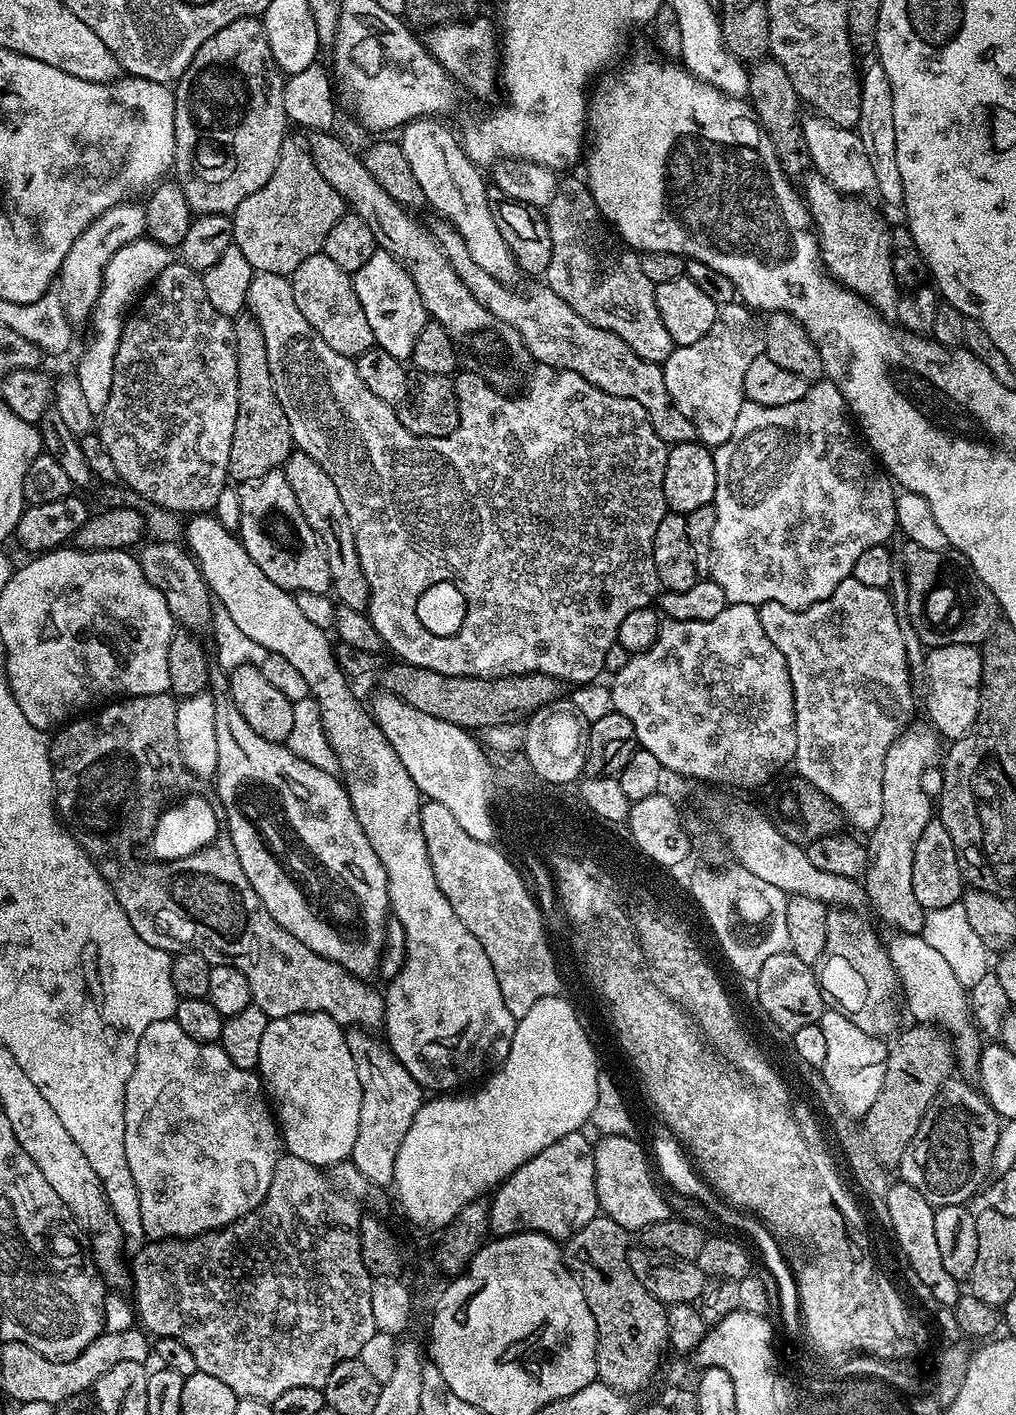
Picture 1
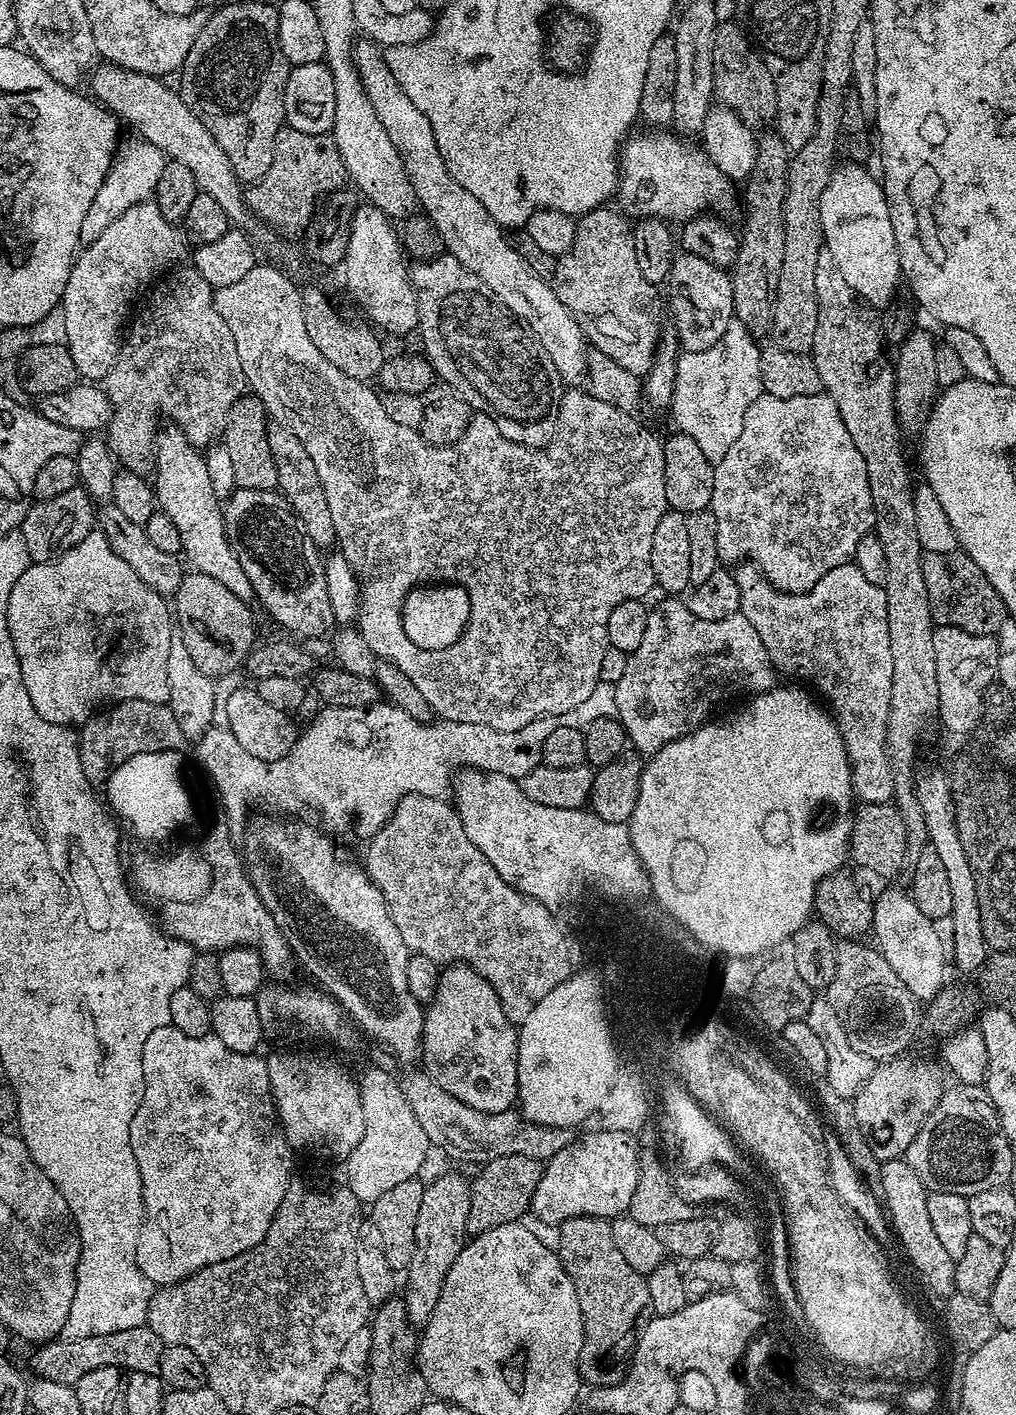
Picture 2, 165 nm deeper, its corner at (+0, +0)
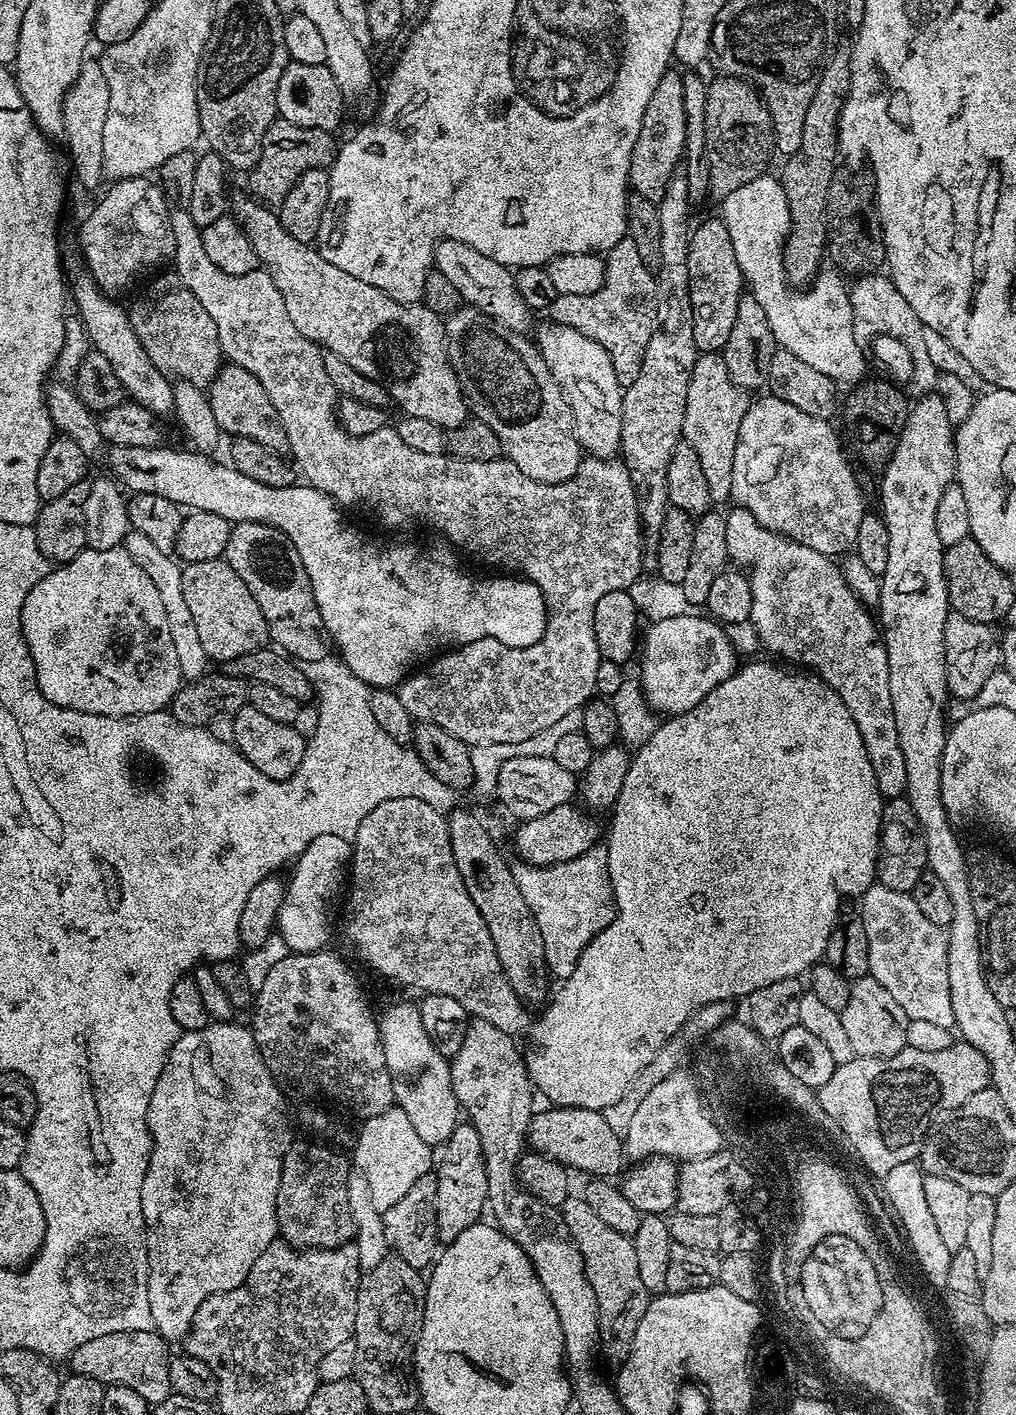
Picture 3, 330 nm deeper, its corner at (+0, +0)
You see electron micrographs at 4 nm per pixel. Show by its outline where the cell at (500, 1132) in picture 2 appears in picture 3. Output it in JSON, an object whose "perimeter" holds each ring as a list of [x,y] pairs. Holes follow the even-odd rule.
{"perimeter":[[[552,1107],[549,1112],[533,1111],[526,1141],[531,1151],[549,1156],[569,1170],[589,1172],[587,1175],[592,1178],[616,1178],[612,1176],[619,1177],[625,1171],[624,1141],[606,1122],[601,1110]]]}

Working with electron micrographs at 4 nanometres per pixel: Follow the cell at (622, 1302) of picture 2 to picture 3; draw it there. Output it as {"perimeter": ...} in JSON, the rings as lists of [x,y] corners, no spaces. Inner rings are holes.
{"perimeter":[[[568,1195],[566,1202],[559,1205],[559,1210],[560,1217],[566,1222],[566,1230],[570,1230],[572,1240],[582,1254],[586,1278],[598,1304],[599,1355],[603,1363],[605,1360],[608,1364],[619,1366],[630,1354],[634,1330],[638,1330],[638,1322],[642,1322],[642,1314],[646,1314],[650,1299],[650,1293],[646,1286],[642,1286],[642,1277],[638,1275],[638,1257],[634,1254],[632,1238],[606,1226],[583,1195]]]}

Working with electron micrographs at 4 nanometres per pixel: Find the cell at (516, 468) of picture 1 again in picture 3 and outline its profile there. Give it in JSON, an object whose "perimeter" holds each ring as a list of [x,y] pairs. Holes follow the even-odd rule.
{"perimeter":[[[187,210],[173,211],[169,215],[168,221],[172,227],[170,260],[171,263],[176,263],[175,279],[183,284],[186,290],[190,290],[190,294],[194,294],[194,298],[198,298],[198,302],[202,302],[206,314],[210,314],[210,319],[218,330],[221,353],[231,363],[250,370],[250,374],[254,374],[254,378],[258,378],[258,382],[262,382],[262,390],[266,390],[266,394],[270,394],[270,402],[274,402],[274,410],[278,410],[278,418],[286,430],[291,459],[294,461],[299,475],[311,487],[320,492],[325,492],[331,500],[336,501],[345,509],[352,508],[355,504],[361,504],[362,507],[369,508],[388,528],[412,528],[415,524],[425,524],[426,527],[441,532],[445,536],[441,537],[453,549],[459,550],[461,553],[464,551],[466,555],[473,556],[480,564],[489,564],[492,567],[489,569],[507,570],[509,573],[519,574],[523,579],[534,582],[538,586],[538,590],[542,590],[544,601],[548,607],[548,621],[542,638],[538,642],[534,642],[534,646],[511,648],[494,638],[478,638],[478,642],[463,644],[460,648],[454,648],[437,655],[427,666],[413,671],[400,681],[395,691],[398,698],[402,698],[402,706],[406,706],[406,710],[410,710],[413,721],[434,722],[434,726],[442,726],[442,730],[450,730],[450,734],[454,734],[454,738],[466,742],[469,746],[517,744],[518,742],[526,742],[526,738],[534,738],[534,734],[542,734],[542,730],[546,730],[546,726],[554,726],[554,722],[559,722],[561,718],[570,713],[570,710],[583,709],[584,705],[593,699],[596,692],[598,666],[602,659],[598,650],[598,638],[594,638],[594,606],[598,606],[598,601],[605,594],[610,594],[614,590],[631,589],[634,581],[641,579],[643,572],[640,571],[644,568],[646,532],[640,522],[640,511],[638,510],[638,498],[634,490],[634,482],[630,478],[624,463],[616,458],[584,458],[581,459],[574,478],[570,478],[561,484],[547,484],[546,482],[534,482],[534,478],[526,478],[526,474],[522,474],[522,470],[518,470],[518,466],[514,466],[514,462],[507,458],[499,460],[457,460],[456,457],[447,454],[443,456],[421,454],[420,451],[406,446],[406,442],[402,442],[402,438],[398,438],[395,427],[392,426],[386,426],[382,430],[374,430],[374,434],[352,436],[341,426],[338,419],[338,393],[330,382],[330,374],[324,368],[324,352],[319,344],[315,344],[310,338],[298,334],[294,322],[290,322],[290,314],[286,314],[286,302],[282,302],[282,294],[278,294],[278,286],[274,286],[270,274],[263,270],[257,270],[250,274],[238,274],[237,276],[222,274],[222,270],[218,270],[218,266],[214,266],[214,262],[210,262],[210,258],[206,258],[206,250],[202,250],[202,242],[200,241],[201,228],[192,221]]]}

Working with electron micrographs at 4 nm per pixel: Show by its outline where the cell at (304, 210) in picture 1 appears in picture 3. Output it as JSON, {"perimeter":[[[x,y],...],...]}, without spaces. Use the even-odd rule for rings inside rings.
{"perimeter":[[[276,119],[262,138],[258,162],[247,173],[247,191],[269,206],[279,205],[284,195],[294,186],[294,182],[298,182],[302,174],[306,174],[306,170],[331,169],[338,147],[338,140],[334,137],[332,132],[326,130],[294,126],[294,122]]]}

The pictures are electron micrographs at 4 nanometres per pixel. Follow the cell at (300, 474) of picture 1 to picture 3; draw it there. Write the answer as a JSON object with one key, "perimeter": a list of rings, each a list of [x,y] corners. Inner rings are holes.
{"perimeter":[[[231,362],[225,363],[207,385],[206,393],[221,433],[228,435],[229,432],[229,437],[232,438],[237,436],[250,438],[266,446],[266,450],[271,452],[284,454],[289,451],[286,430],[278,418],[278,410],[274,410],[270,394],[262,390],[262,382],[258,382],[258,378],[250,374],[250,370]]]}

